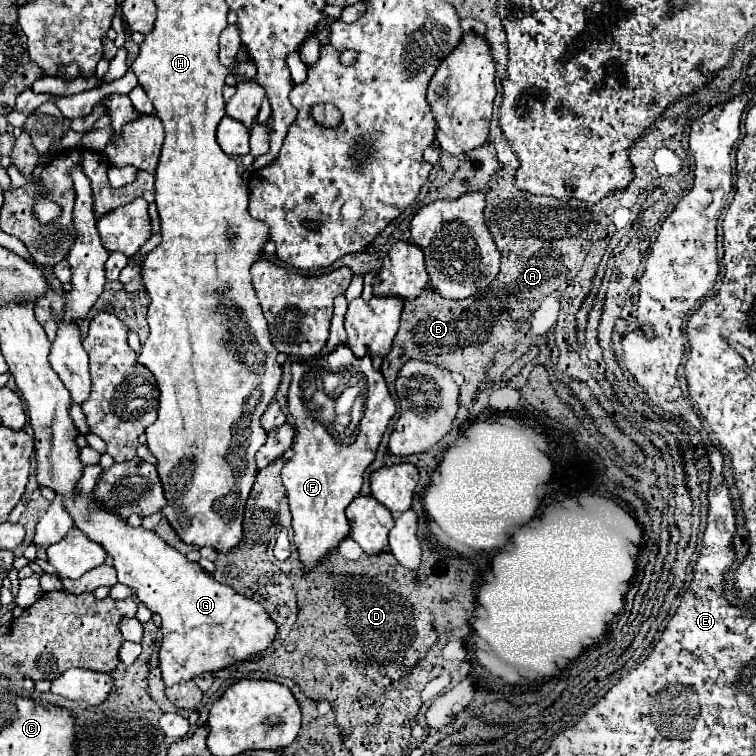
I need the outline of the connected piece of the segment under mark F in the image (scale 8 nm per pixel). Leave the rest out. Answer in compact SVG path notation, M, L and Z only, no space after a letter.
M312 359L306 363L292 363L292 385L288 391L288 411L296 427L294 455L282 469L282 483L288 493L290 513L292 513L292 529L294 529L294 545L300 553L300 561L304 571L310 571L324 559L330 551L334 551L342 539L350 535L350 525L344 515L344 509L358 497L364 471L374 461L376 449L382 441L382 435L396 413L394 399L388 393L384 377L380 371L372 367L372 359L350 359L350 367L360 371L366 377L366 409L358 425L358 435L354 439L338 439L334 433L324 427L318 415L312 415L312 395L316 393L314 381L324 371L324 361Z

